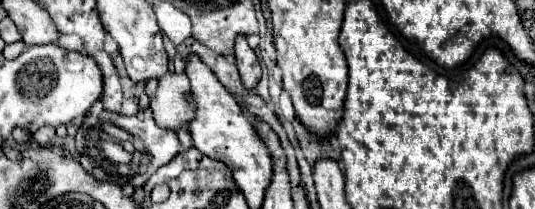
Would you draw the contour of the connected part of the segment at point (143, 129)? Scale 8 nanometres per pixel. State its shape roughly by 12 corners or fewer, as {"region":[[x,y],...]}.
{"region":[[152,110],[118,116],[130,136],[144,142],[150,172],[180,152],[174,130],[160,128]]}

